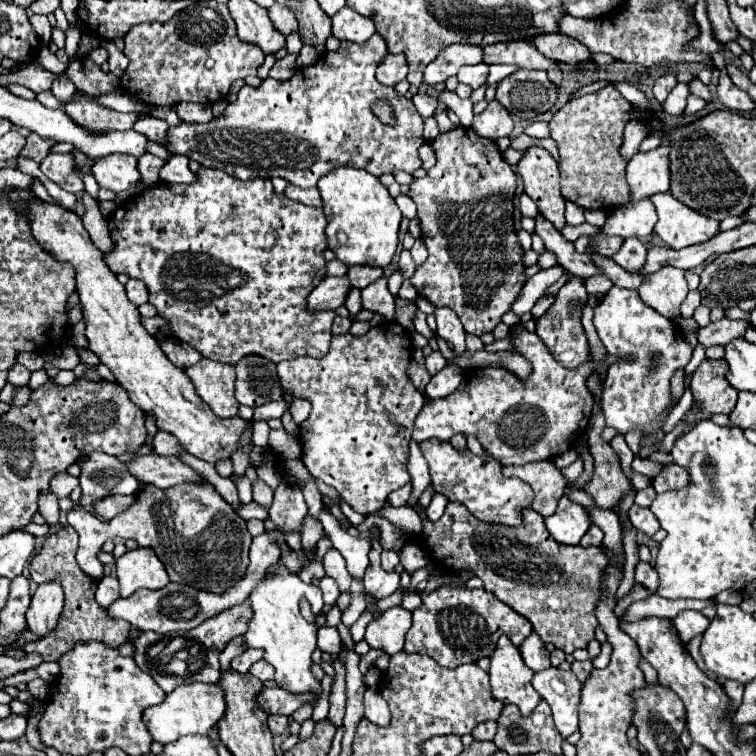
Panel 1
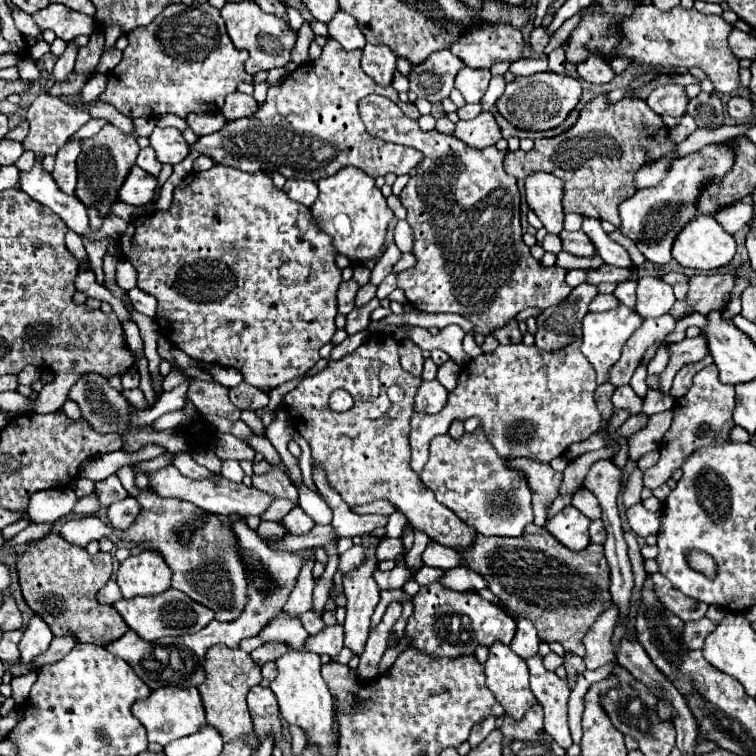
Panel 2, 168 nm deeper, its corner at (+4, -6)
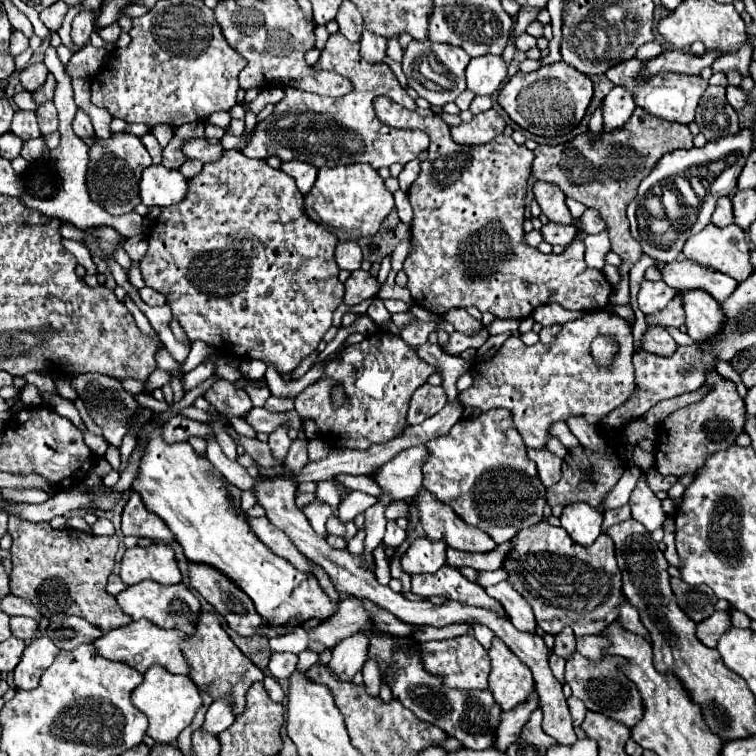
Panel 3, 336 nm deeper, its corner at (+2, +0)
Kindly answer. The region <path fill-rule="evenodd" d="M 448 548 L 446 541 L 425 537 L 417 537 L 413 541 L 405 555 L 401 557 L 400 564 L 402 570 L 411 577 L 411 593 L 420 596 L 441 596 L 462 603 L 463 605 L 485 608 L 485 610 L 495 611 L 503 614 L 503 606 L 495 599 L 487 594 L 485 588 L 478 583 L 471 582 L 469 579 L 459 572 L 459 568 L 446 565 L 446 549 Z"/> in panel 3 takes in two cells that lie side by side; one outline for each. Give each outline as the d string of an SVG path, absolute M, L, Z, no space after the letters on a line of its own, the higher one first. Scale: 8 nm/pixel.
M417 537L401 557L402 570L409 575L432 574L446 565L446 541Z
M444 565L432 574L416 574L411 577L411 593L420 596L441 596L463 605L485 608L503 614L503 606L487 594L485 588L471 582L459 572L459 568Z

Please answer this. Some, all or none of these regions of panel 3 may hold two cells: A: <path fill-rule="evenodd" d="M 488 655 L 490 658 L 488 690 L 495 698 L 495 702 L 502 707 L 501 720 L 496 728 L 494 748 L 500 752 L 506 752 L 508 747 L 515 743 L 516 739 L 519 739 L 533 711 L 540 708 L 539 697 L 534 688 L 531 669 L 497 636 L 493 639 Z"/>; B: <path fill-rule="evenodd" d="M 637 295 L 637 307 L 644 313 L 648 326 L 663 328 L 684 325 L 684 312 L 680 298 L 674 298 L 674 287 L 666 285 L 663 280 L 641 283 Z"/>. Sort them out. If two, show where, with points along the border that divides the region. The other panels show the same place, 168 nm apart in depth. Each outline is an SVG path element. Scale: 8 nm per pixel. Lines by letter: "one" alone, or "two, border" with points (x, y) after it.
A: two, border (534, 688), (525, 701), (513, 708), (502, 711)
B: two, border (673, 297), (663, 308), (646, 316)

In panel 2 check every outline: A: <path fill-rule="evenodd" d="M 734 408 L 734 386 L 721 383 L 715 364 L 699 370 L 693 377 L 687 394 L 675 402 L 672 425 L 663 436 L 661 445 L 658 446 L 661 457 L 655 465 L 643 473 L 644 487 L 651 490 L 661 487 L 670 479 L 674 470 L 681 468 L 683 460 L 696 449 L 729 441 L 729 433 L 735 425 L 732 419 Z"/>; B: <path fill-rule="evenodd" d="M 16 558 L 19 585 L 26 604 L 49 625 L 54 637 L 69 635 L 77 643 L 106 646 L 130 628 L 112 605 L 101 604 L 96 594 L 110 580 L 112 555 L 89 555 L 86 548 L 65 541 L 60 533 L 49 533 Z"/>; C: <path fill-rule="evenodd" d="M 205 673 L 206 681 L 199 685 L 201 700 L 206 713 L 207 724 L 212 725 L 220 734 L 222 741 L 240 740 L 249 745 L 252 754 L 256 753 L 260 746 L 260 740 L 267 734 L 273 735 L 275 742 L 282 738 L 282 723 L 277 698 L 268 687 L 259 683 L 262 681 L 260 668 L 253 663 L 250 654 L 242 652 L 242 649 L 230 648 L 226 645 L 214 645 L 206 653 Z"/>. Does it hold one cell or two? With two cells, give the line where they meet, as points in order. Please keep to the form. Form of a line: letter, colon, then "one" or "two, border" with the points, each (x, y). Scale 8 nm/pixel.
A: one
B: one
C: two, border (258, 684), (255, 684), (248, 691), (245, 701), (254, 732), (260, 739)

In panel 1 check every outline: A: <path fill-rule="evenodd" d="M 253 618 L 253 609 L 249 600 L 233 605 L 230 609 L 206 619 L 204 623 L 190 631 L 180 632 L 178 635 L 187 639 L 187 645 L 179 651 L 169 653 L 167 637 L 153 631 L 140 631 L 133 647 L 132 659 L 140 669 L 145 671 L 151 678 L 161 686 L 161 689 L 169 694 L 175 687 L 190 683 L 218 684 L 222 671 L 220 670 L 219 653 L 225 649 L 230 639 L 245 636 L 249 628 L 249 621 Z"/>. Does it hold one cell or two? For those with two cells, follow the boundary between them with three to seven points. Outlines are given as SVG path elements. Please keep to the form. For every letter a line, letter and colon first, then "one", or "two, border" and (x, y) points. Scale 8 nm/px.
A: one

